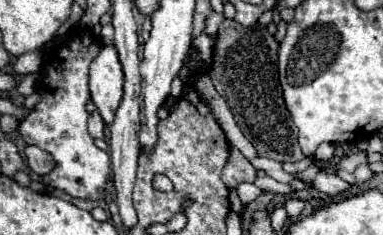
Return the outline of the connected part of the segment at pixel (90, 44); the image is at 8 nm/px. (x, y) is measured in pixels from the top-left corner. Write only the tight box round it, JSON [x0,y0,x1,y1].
[19,33,111,201]

